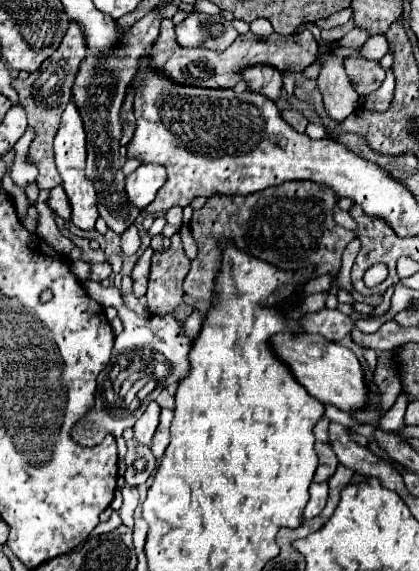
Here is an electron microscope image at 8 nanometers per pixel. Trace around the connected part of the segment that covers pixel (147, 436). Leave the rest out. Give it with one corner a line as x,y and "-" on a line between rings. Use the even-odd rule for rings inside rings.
150,402
148,408
146,408
146,412
136,420
136,424
132,428
134,430
134,438
138,442
150,446
152,436
154,436
156,428
158,428
158,416
160,416
160,406
156,402

